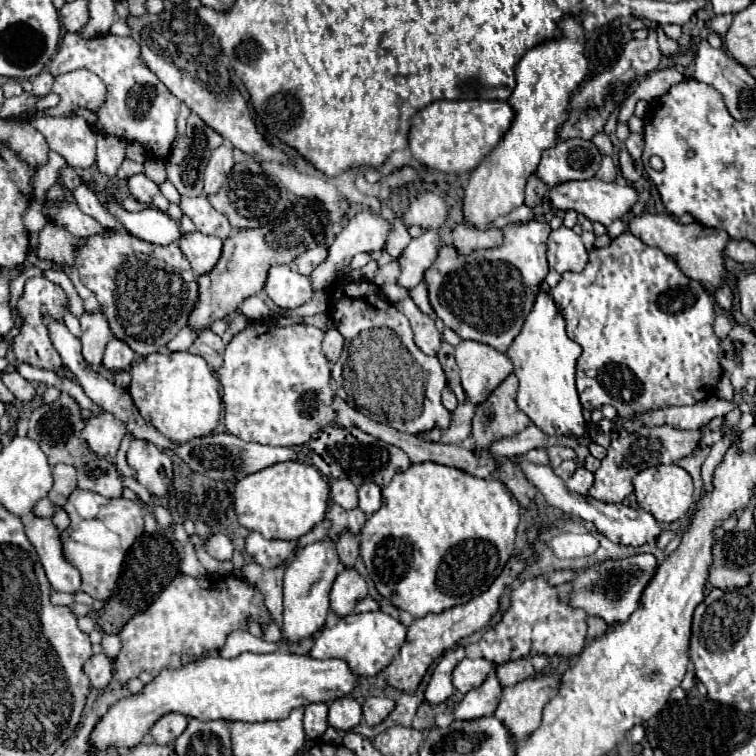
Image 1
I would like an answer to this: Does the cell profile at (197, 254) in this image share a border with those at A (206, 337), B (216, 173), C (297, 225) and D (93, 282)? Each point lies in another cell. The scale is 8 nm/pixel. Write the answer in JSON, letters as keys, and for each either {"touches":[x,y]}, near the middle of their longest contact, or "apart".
{"A":"apart","B":"apart","C":{"touches":[215,263]},"D":{"touches":[187,259]}}

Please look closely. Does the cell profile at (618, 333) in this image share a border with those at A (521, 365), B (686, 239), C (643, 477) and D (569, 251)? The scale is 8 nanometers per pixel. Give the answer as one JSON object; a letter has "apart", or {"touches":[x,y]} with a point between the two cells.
{"A":{"touches":[573,340]},"B":{"touches":[672,257]},"C":"apart","D":{"touches":[579,271]}}

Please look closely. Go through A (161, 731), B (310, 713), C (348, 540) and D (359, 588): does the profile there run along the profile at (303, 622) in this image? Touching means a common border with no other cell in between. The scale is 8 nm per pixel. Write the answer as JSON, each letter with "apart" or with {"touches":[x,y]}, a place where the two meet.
{"A":"apart","B":"apart","C":{"touches":[337,555]},"D":{"touches":[330,588]}}

